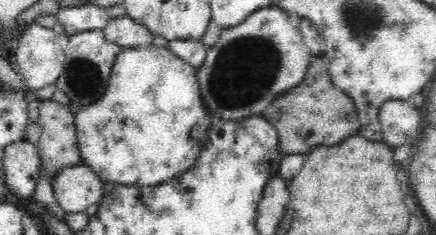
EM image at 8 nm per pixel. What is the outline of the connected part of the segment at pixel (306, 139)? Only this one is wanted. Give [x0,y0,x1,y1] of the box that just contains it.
[260,55,360,155]

